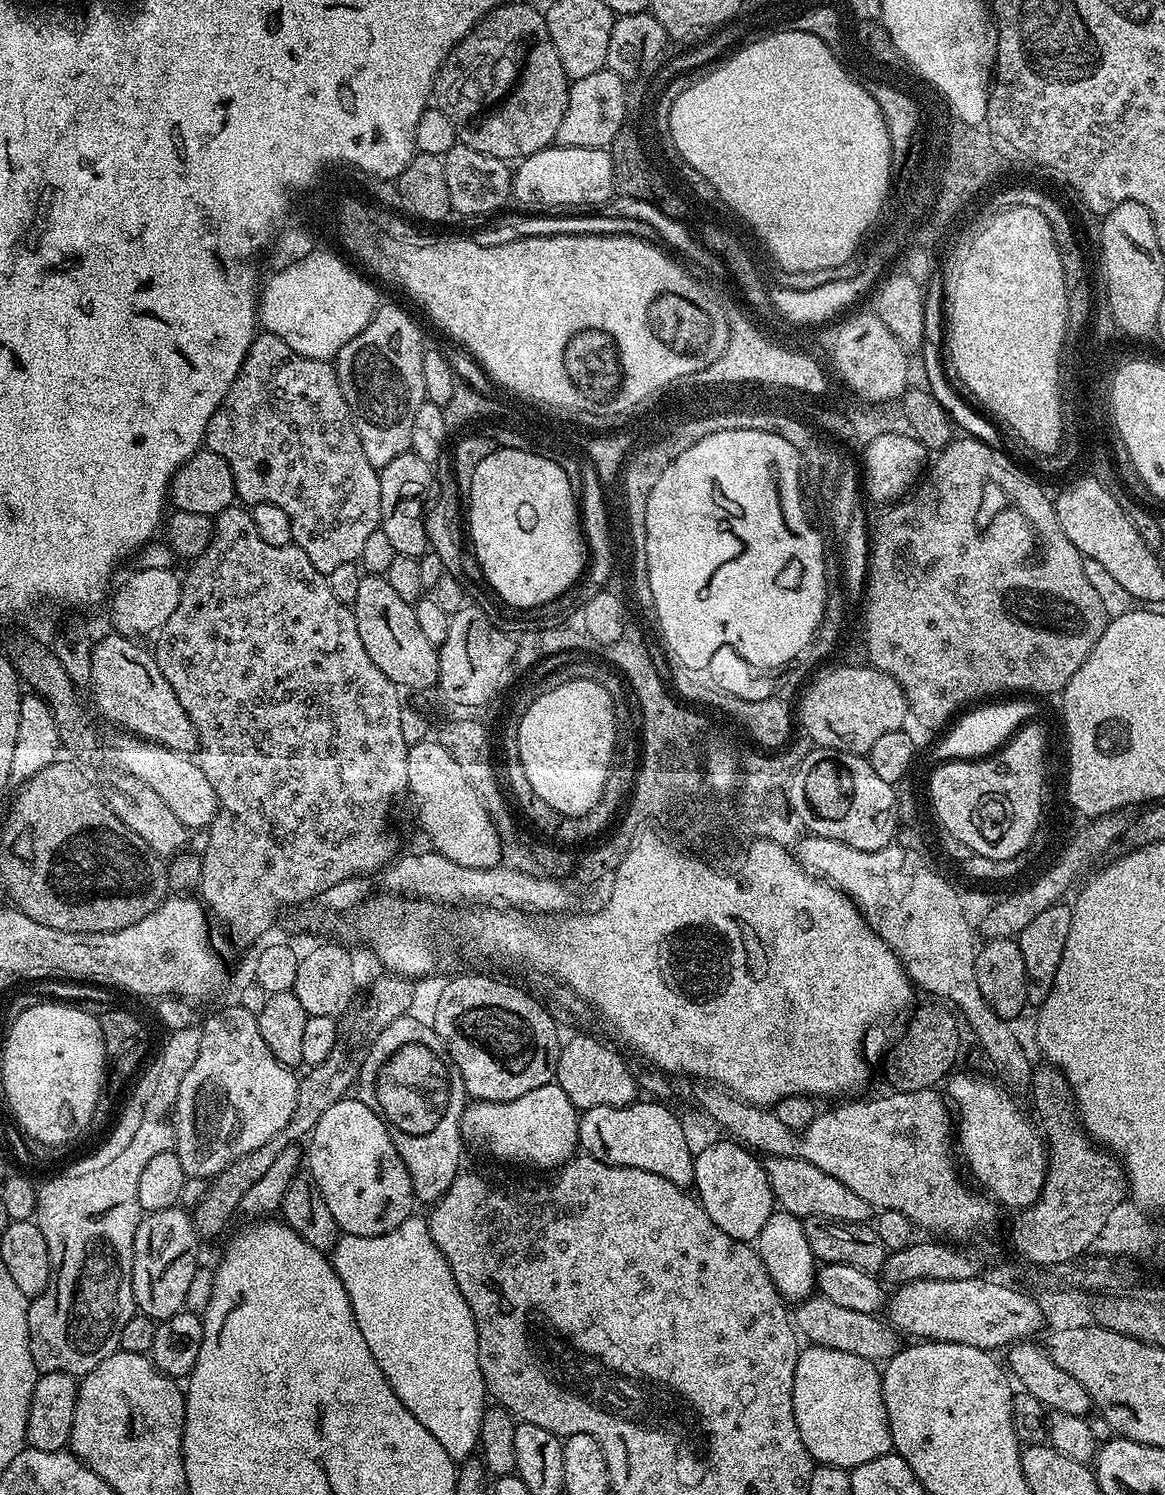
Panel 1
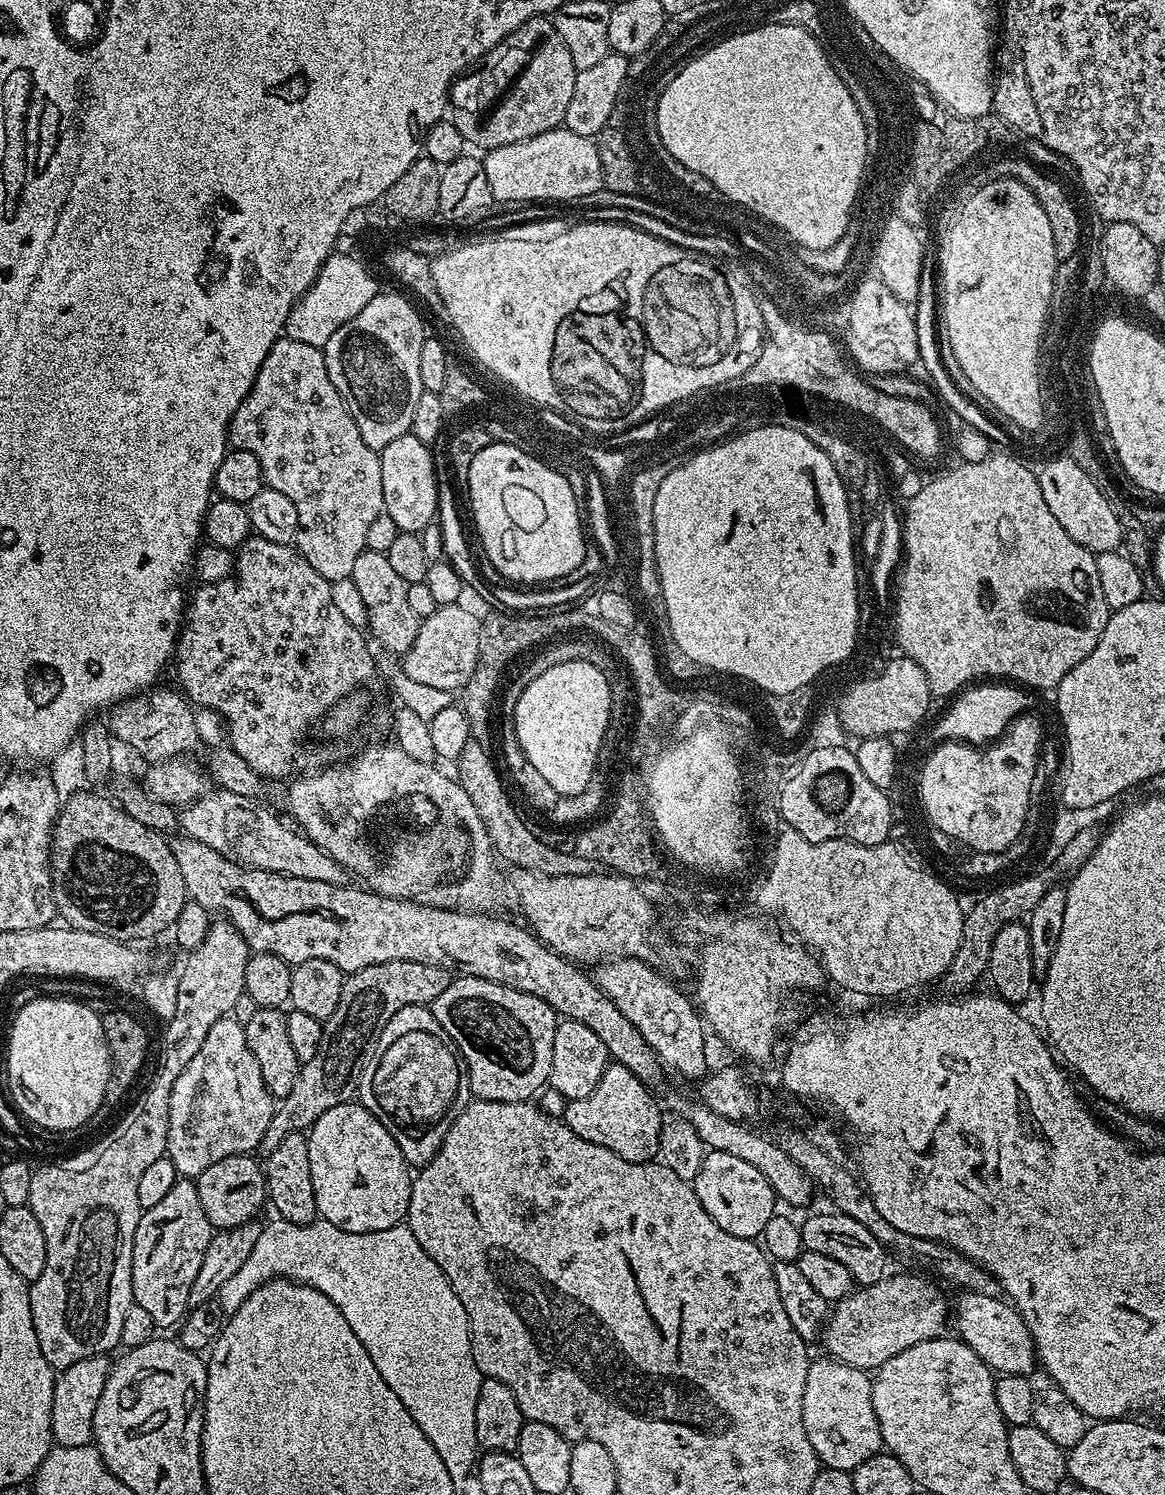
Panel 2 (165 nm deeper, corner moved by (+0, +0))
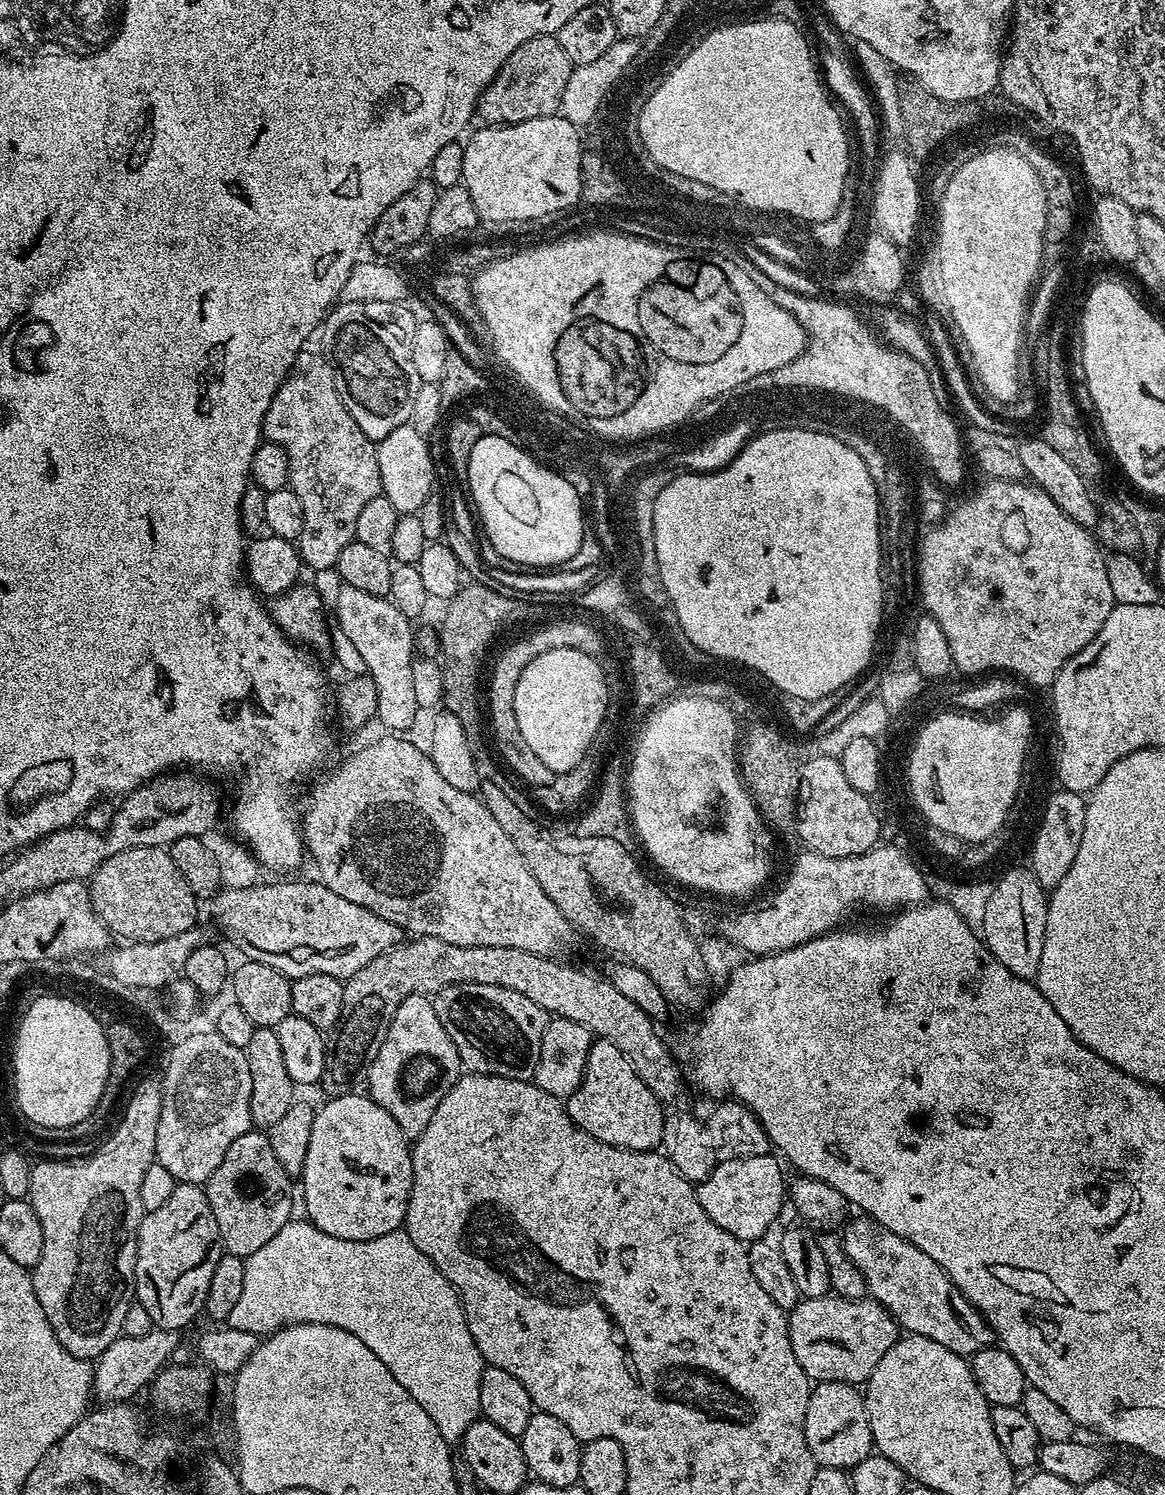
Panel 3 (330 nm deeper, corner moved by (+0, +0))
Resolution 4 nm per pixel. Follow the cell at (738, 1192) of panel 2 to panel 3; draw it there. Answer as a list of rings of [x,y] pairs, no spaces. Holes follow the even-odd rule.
[[[772,1154],[717,1163],[713,1172],[696,1188],[702,1210],[706,1210],[722,1230],[730,1230],[734,1238],[745,1242],[761,1239],[767,1233],[764,1231],[777,1223],[780,1207],[786,1203],[786,1179],[779,1163],[781,1161]]]

